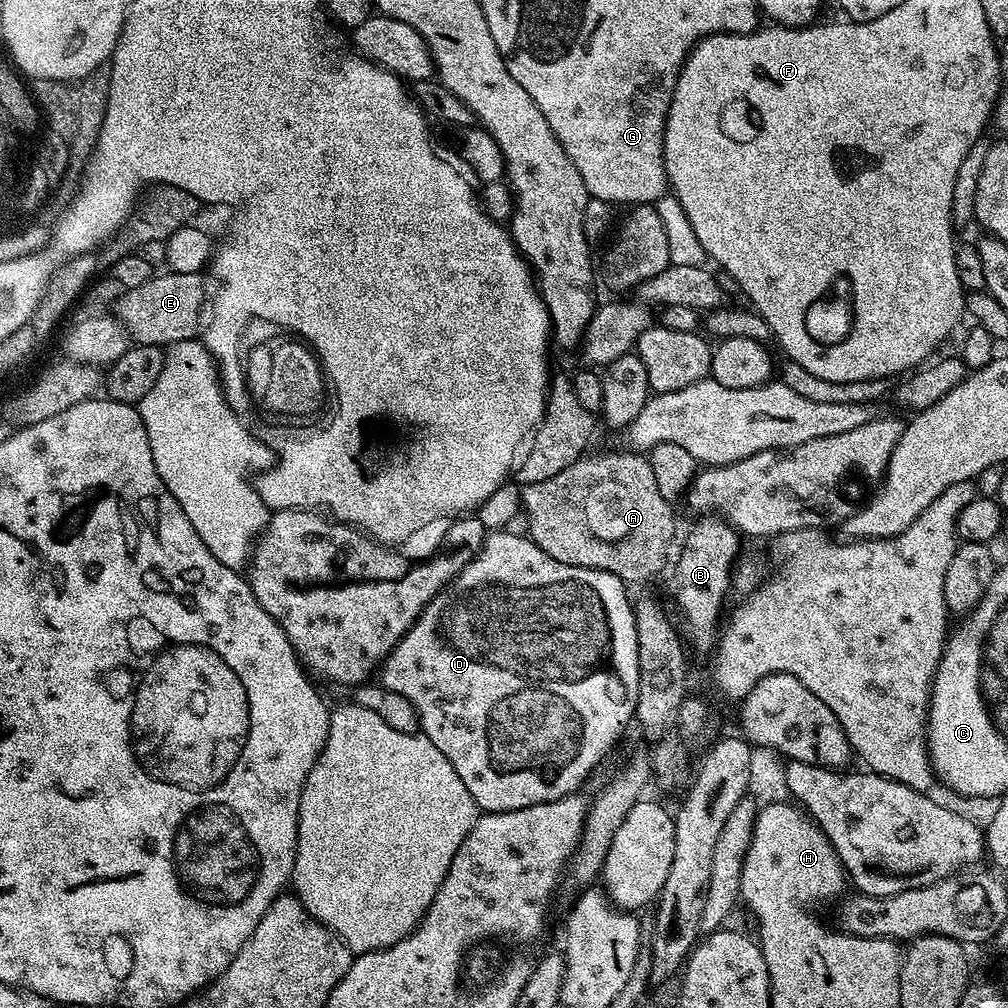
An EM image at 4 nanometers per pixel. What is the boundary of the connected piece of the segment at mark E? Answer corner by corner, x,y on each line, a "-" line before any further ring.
171,270
153,276
142,286
124,292
114,305
114,315
128,331
136,344
159,344
167,346
193,339
201,331
200,307
205,307
205,277
199,272
178,274

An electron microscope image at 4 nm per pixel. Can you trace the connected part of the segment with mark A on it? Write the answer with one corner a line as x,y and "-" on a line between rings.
627,451
594,456
586,454
545,482
523,487
521,505
524,519
528,522
529,539
548,557
563,565
602,570
611,577
618,576
628,582
646,580
663,568
676,534
673,507
659,493
647,457
640,452

